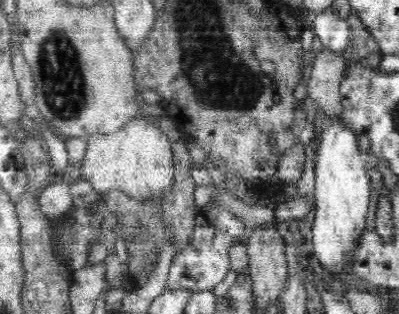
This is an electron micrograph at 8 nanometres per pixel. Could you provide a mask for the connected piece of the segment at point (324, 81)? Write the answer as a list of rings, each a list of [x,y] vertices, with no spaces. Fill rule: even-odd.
[[[325,47],[313,59],[310,79],[307,83],[308,98],[318,104],[320,114],[324,112],[331,118],[340,118],[343,112],[342,96],[339,88],[350,68],[361,66],[374,70],[382,62],[382,53],[374,53],[356,62],[348,61],[333,50]]]

